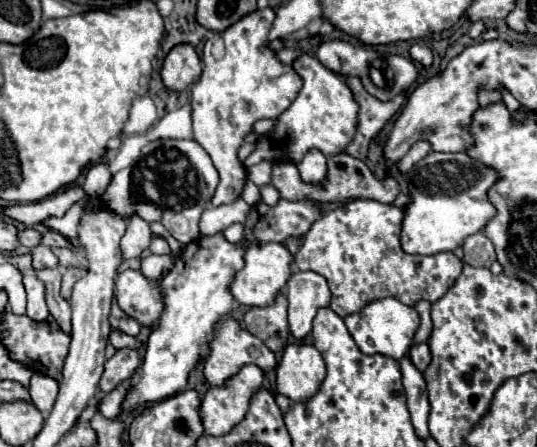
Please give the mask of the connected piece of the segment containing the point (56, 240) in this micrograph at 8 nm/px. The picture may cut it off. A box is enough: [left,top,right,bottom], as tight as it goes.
[42,230,72,248]

